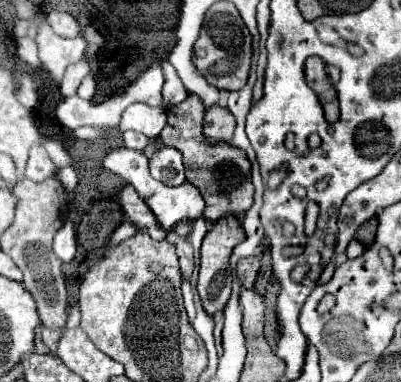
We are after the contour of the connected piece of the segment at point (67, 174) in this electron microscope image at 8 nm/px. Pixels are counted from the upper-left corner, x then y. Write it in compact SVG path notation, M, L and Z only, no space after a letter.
M58 168L58 176L60 176L60 182L66 186L66 190L74 190L76 184L78 184L78 176L72 168Z

